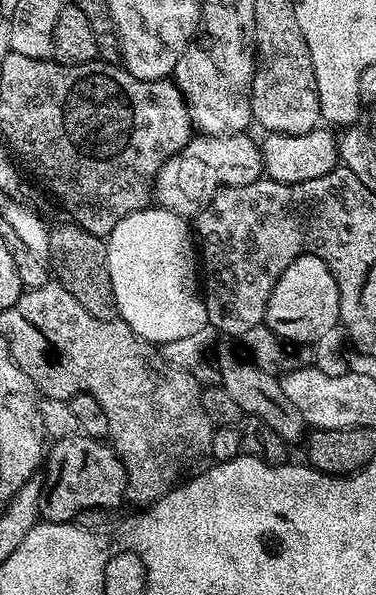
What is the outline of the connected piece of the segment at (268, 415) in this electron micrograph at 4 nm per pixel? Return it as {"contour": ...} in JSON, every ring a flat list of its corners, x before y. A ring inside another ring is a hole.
{"contour":[[220,349,216,353,218,381,222,389,228,391,228,395,232,395,234,402,242,405,243,414,268,423,268,427,272,427,272,431,276,431,276,435,280,435,280,439,288,443,298,440,301,442,307,436,308,426,304,415,300,415,300,411,296,411,288,395,284,395,281,380,268,371,260,371,260,367,256,367,254,362,245,356,237,357,230,349]]}

